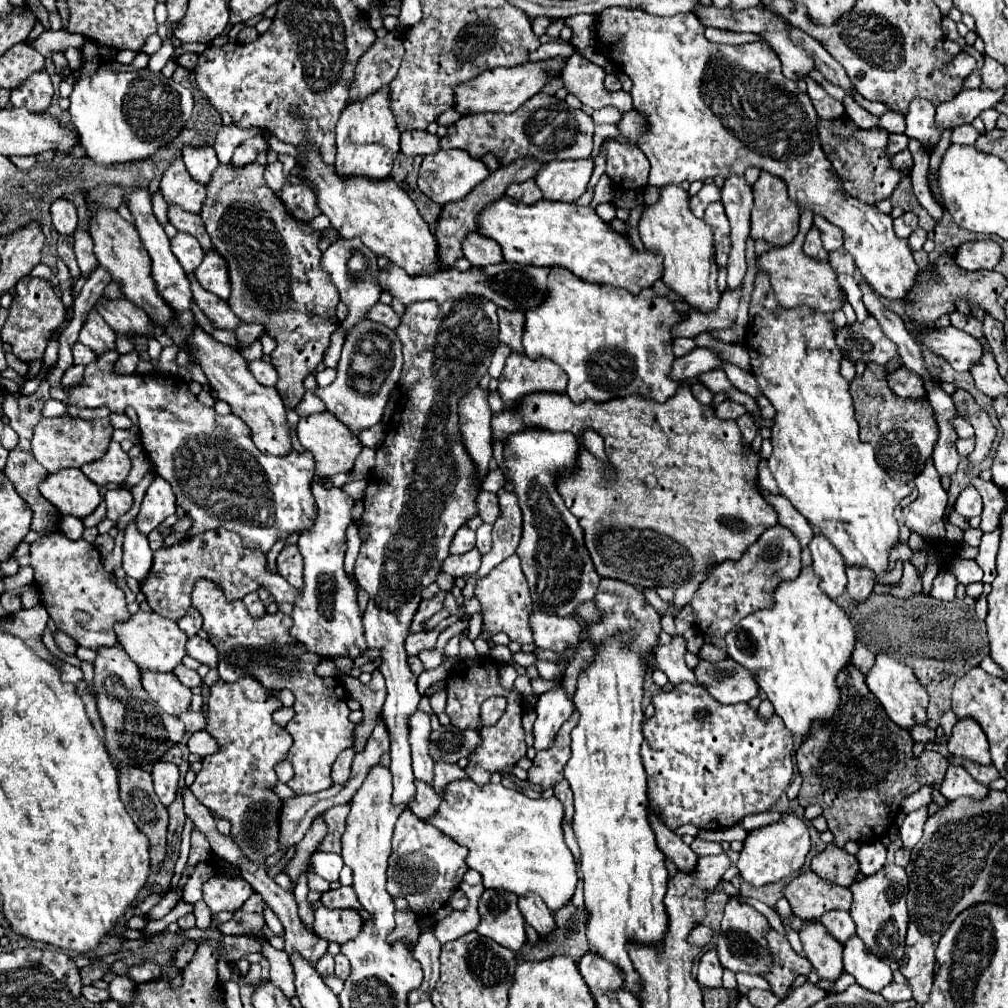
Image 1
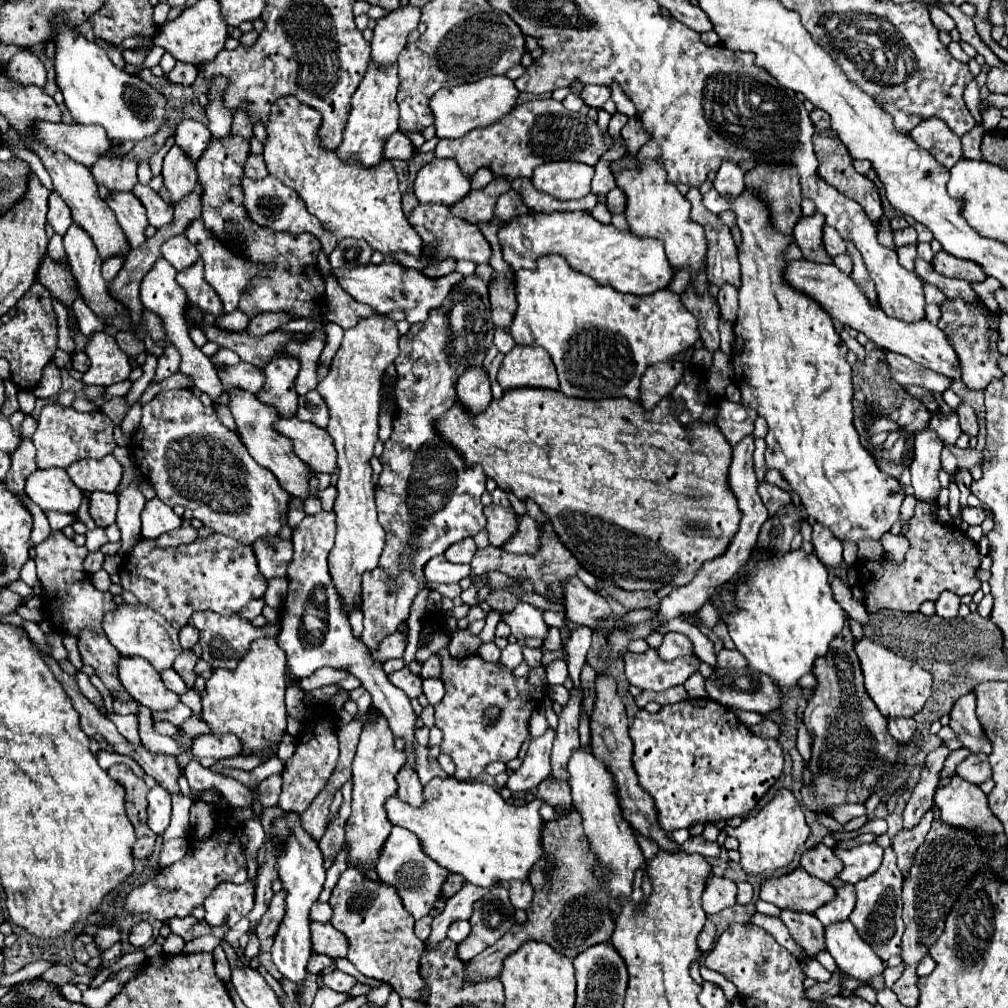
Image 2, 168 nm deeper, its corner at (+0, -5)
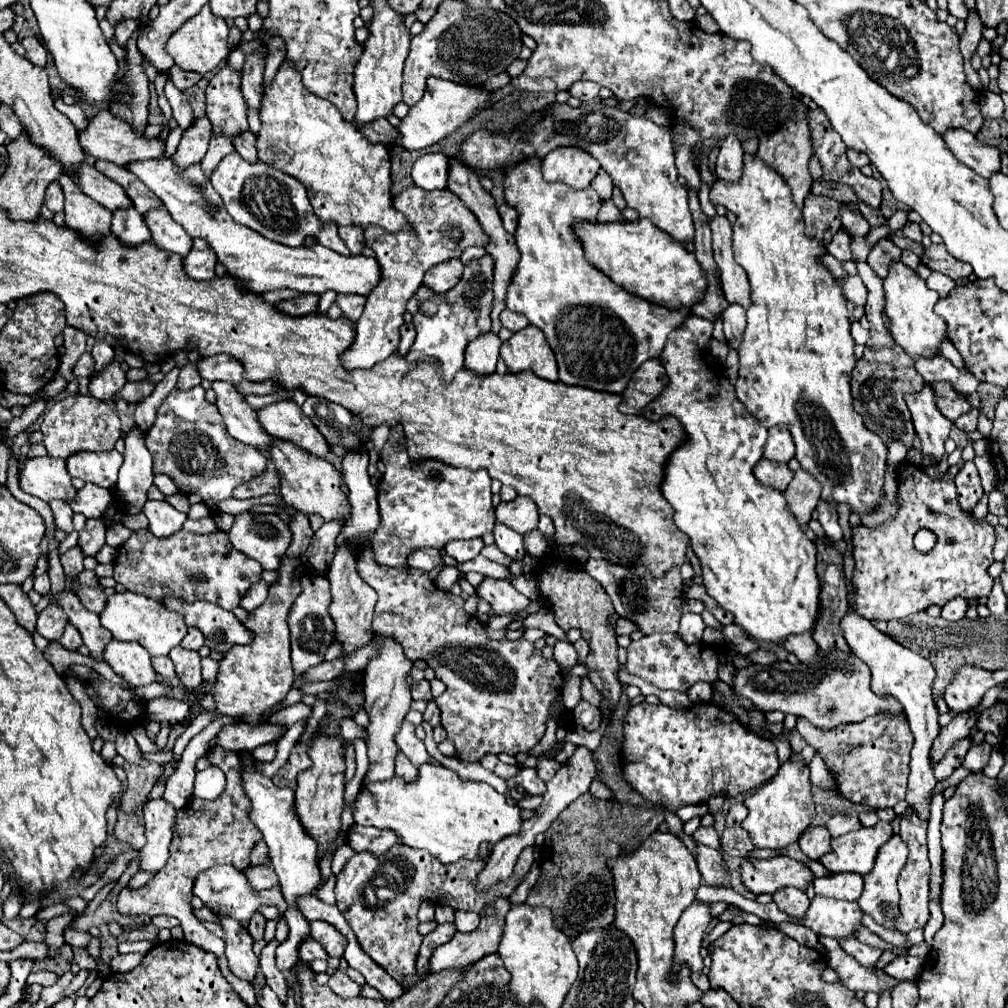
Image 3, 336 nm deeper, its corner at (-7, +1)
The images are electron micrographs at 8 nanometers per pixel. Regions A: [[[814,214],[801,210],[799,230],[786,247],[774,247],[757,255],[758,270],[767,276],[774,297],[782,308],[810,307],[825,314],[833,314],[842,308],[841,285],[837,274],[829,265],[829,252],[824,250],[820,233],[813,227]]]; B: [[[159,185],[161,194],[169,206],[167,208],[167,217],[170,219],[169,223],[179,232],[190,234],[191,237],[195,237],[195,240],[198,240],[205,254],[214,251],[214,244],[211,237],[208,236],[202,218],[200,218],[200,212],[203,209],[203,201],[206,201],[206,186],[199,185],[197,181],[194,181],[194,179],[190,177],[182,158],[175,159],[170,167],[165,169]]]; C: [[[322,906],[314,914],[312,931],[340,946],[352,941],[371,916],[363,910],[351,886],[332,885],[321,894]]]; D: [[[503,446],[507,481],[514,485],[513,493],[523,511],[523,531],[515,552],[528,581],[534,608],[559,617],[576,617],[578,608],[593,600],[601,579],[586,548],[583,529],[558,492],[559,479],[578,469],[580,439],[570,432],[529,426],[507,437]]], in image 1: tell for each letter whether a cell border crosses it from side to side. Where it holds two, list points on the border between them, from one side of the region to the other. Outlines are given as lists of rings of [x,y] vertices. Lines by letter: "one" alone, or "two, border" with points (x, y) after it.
A: two, border (812, 226), (805, 235), (802, 249), (811, 258), (827, 262)
B: two, border (169, 206), (177, 205), (185, 211), (199, 214)
C: two, border (322, 906), (329, 908), (356, 908), (363, 922)
D: one

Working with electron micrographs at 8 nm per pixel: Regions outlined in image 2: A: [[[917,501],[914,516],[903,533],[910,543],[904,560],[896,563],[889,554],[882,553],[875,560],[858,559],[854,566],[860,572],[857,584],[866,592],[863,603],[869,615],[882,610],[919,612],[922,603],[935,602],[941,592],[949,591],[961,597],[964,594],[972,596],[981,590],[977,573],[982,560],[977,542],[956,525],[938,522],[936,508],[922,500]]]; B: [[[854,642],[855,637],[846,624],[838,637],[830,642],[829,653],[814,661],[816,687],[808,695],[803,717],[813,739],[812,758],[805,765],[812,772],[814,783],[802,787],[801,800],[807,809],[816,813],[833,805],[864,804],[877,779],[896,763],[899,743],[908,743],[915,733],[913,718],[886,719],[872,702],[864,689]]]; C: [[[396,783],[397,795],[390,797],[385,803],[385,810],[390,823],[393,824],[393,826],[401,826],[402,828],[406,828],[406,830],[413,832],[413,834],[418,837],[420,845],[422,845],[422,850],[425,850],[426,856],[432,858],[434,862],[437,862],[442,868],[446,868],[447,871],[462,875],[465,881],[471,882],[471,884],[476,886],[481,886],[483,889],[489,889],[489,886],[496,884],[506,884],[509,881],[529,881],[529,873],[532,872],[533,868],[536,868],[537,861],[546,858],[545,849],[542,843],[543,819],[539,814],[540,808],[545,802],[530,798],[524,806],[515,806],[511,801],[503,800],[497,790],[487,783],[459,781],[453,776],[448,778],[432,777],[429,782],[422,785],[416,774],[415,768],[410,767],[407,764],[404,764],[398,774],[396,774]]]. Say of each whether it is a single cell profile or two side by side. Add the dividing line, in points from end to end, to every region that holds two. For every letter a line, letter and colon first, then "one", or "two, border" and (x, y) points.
A: one
B: two, border (887, 719), (888, 733), (899, 742)
C: two, border (423, 785), (422, 804), (419, 806), (403, 801), (396, 795)

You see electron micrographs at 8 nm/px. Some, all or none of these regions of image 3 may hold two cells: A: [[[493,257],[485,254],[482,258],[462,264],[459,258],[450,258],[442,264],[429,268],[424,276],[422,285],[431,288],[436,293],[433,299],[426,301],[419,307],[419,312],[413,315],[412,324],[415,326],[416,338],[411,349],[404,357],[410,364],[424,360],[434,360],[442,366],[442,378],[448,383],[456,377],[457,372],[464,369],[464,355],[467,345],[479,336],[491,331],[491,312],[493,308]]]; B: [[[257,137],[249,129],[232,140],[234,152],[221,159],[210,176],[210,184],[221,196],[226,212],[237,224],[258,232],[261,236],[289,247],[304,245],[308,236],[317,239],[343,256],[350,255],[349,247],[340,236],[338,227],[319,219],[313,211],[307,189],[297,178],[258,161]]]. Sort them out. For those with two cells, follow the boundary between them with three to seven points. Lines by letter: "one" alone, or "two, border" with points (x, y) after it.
A: two, border (464, 265), (460, 278), (456, 283), (446, 291), (436, 294)
B: two, border (234, 151), (249, 163), (258, 161)

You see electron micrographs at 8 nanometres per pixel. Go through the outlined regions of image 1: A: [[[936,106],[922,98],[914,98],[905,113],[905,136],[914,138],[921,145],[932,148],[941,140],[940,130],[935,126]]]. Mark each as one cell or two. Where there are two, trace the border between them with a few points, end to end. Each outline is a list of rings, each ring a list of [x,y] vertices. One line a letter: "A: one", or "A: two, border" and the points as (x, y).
A: one

